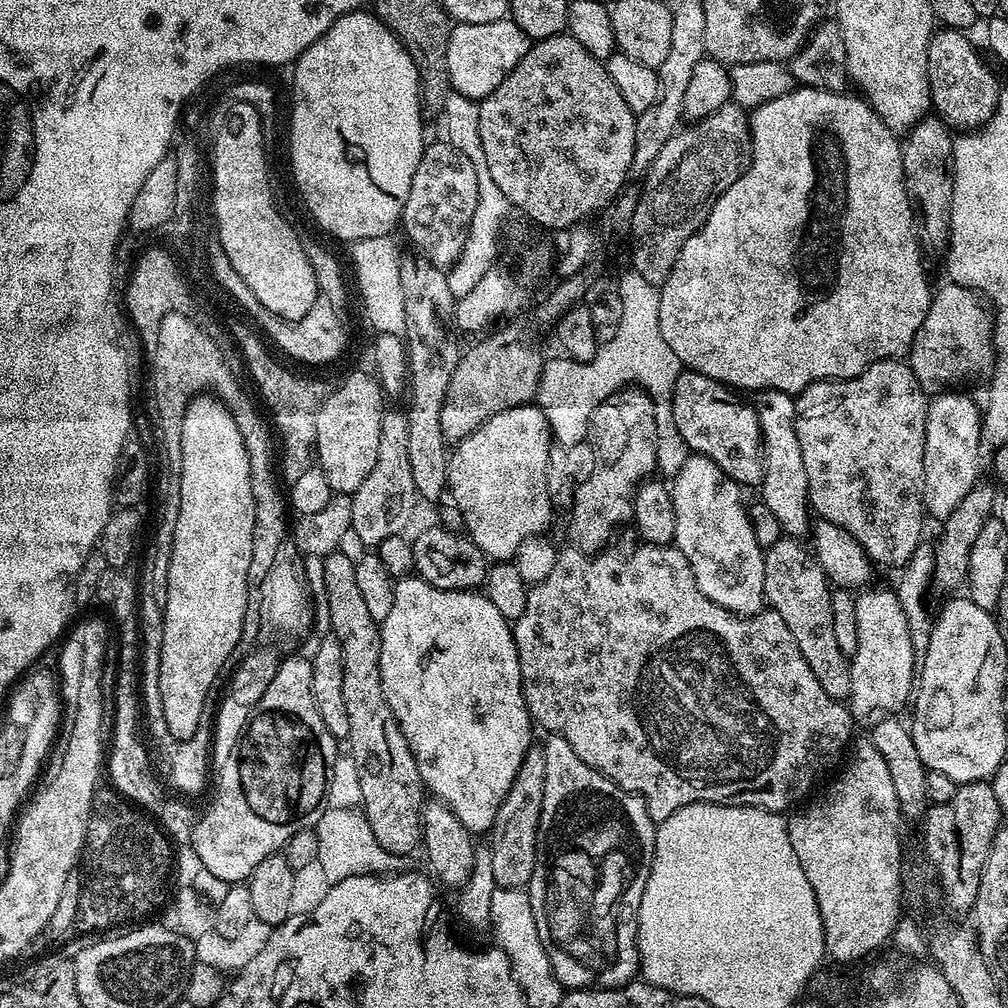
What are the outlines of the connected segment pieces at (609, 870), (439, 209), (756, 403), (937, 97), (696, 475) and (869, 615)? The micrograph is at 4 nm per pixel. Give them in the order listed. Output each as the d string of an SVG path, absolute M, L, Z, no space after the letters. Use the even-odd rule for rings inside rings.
M549 735L548 741L542 744L544 757L546 758L546 790L542 790L542 814L540 815L540 831L538 833L538 847L536 849L536 865L534 874L527 886L530 906L533 907L534 922L537 923L538 936L542 946L549 956L553 974L559 984L565 989L577 988L618 988L621 984L629 983L632 975L637 975L640 966L640 951L636 945L638 934L638 922L640 921L640 903L644 887L648 881L648 872L652 868L652 855L656 845L657 821L650 818L648 807L644 805L644 799L634 796L632 793L622 790L613 780L606 778L598 770L586 766L574 750L570 750L570 742L561 736Z
M429 143L418 162L418 170L414 170L414 182L410 182L402 229L433 267L448 268L456 263L464 243L468 241L468 227L477 199L478 181L473 163L450 143Z
M773 388L759 389L753 396L756 397L751 397L750 403L758 414L764 446L764 481L759 484L758 492L764 495L761 496L763 504L770 506L774 518L778 518L778 526L785 537L807 537L814 520L808 502L806 462L802 462L802 446L798 446L798 430L794 430L796 396Z
M941 27L939 30L933 31L928 40L928 85L932 95L932 108L935 115L939 116L941 121L952 130L983 128L990 117L996 115L996 107L1002 98L1002 92L996 85L995 74L984 65L971 42L964 36L967 35L959 28Z
M692 454L689 455L688 461L684 463L682 468L678 470L678 474L671 477L670 491L672 493L672 501L674 502L674 518L676 519L676 538L674 544L684 555L686 562L690 562L690 570L694 570L694 578L696 579L698 590L702 590L702 594L706 594L706 598L710 598L715 604L722 606L727 612L731 612L737 616L755 616L766 604L763 590L765 549L760 548L758 542L754 542L754 530L750 526L748 508L746 507L746 503L744 504L743 494L740 493L743 492L741 485L737 484L735 480L731 480L717 464L710 462L710 458Z
M891 587L870 588L856 596L858 650L850 657L849 670L850 711L856 718L876 718L881 714L899 713L896 711L907 700L909 703L914 692L914 677L911 672L914 650L911 649L906 614L903 613L899 599Z

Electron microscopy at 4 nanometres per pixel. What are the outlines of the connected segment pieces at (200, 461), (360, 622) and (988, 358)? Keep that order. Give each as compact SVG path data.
M201 394L188 404L185 411L185 421L182 424L181 438L181 506L180 517L174 526L172 560L168 570L168 589L166 590L166 606L162 609L164 616L164 646L162 645L162 659L158 670L158 689L164 699L164 720L166 729L176 732L180 736L188 736L192 733L194 722L206 715L204 703L216 684L224 664L220 660L231 658L232 651L237 651L238 637L242 634L242 626L246 618L248 604L244 600L244 575L248 576L254 569L254 553L256 544L254 541L254 499L252 496L252 480L250 474L250 458L244 451L242 434L237 428L237 417L230 408L212 394Z
M344 550L332 552L324 557L324 581L326 602L330 602L331 635L338 638L342 646L342 699L346 701L346 718L350 718L350 730L346 737L354 762L357 763L358 782L361 784L362 812L368 819L374 838L395 855L406 855L421 847L420 810L426 800L426 789L420 779L420 771L414 762L414 754L386 702L382 690L380 673L380 624L370 616L362 598L355 573L356 560L348 557Z
M948 283L933 293L931 308L906 357L911 372L930 396L960 386L963 380L985 377L995 367L994 320L985 301L971 287Z

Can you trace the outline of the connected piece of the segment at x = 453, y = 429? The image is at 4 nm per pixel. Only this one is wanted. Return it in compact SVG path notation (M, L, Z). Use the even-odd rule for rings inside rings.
M510 324L486 337L472 348L461 353L459 364L452 374L450 384L446 390L440 413L440 428L445 441L456 444L469 436L473 430L478 429L502 410L516 408L519 405L531 403L535 399L539 377L541 375L543 354L532 343L527 328L522 324Z

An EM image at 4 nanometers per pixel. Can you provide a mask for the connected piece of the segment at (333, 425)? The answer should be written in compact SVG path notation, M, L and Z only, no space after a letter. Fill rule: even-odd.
M352 372L344 381L341 382L337 388L333 387L328 393L328 397L324 400L324 405L314 413L314 456L318 459L318 466L322 470L322 474L326 474L326 482L330 482L333 493L336 494L353 494L362 486L362 482L366 481L367 476L374 470L376 463L378 462L378 446L379 446L379 434L382 431L382 418L386 411L386 404L384 404L384 399L386 399L386 393L381 387L381 381L377 379L375 375L370 374L367 376L364 372Z

